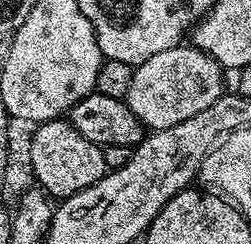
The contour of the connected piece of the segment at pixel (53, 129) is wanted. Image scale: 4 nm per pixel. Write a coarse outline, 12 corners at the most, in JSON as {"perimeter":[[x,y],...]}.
{"perimeter":[[68,119],[36,125],[34,181],[74,196],[107,169],[101,148]]}

